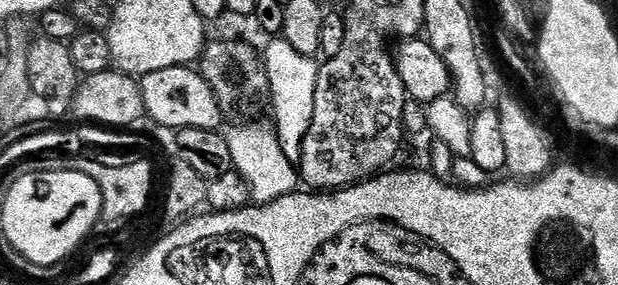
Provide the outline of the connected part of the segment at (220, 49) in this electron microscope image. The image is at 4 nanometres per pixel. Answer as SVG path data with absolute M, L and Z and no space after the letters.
M215 40L208 43L197 61L198 71L213 90L224 117L255 118L269 104L270 84L264 57L254 52L243 40Z

